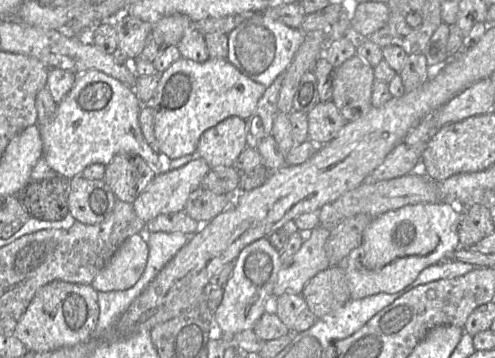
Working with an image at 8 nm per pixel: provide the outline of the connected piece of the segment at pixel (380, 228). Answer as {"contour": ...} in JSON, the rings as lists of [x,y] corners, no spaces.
{"contour":[[[448,201],[405,205],[374,217],[360,244],[344,261],[350,300],[377,293],[394,294],[412,283],[422,270],[450,257],[460,241],[458,227],[462,209]]]}

